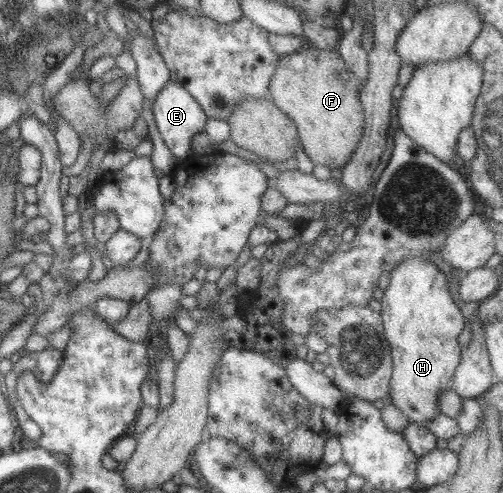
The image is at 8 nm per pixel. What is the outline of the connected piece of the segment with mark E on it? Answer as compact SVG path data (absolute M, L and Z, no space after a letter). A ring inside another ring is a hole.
M167 81L165 86L155 95L152 113L157 130L170 150L171 154L180 160L189 156L191 150L191 136L204 130L206 116L196 100L178 82Z

